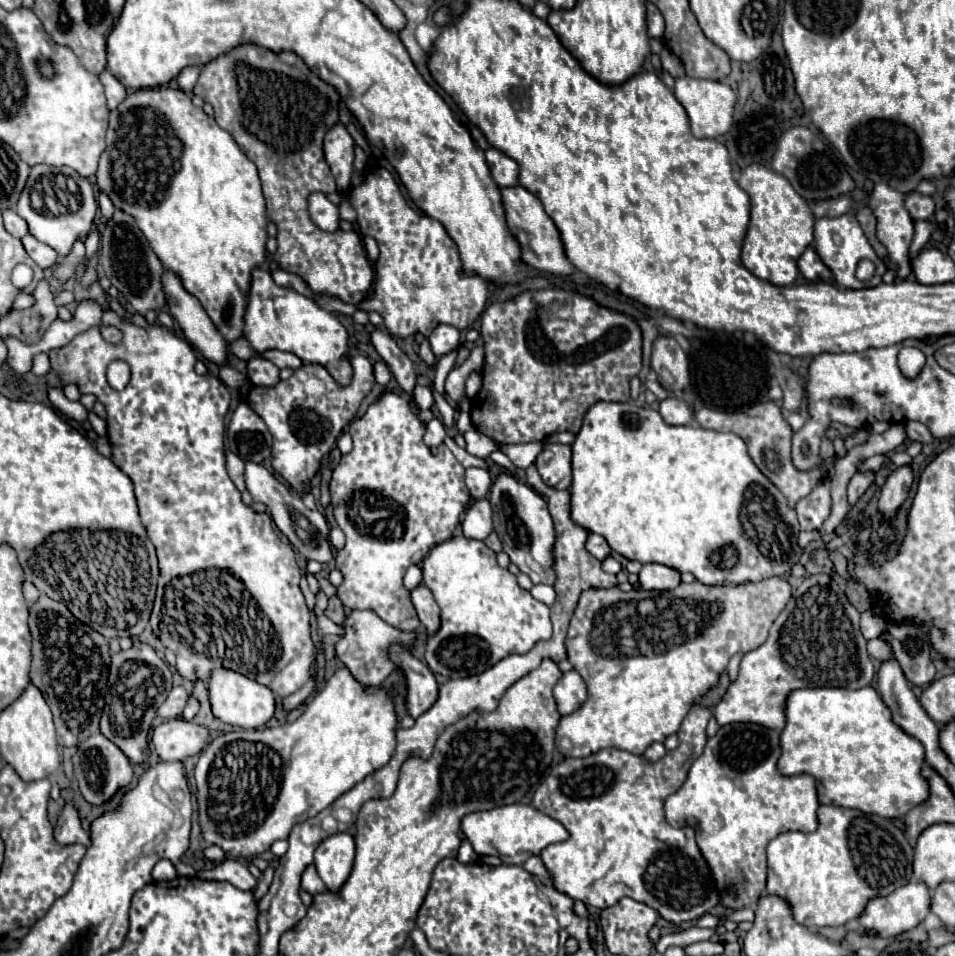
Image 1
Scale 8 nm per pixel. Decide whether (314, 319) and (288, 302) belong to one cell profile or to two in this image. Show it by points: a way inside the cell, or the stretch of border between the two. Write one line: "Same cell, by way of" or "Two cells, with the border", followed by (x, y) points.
Same cell, by way of (306, 315)

